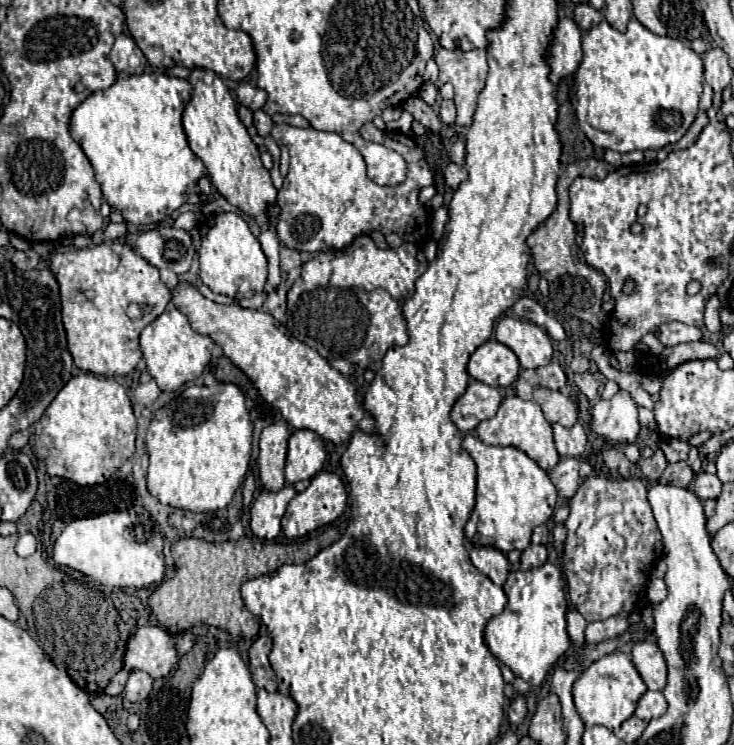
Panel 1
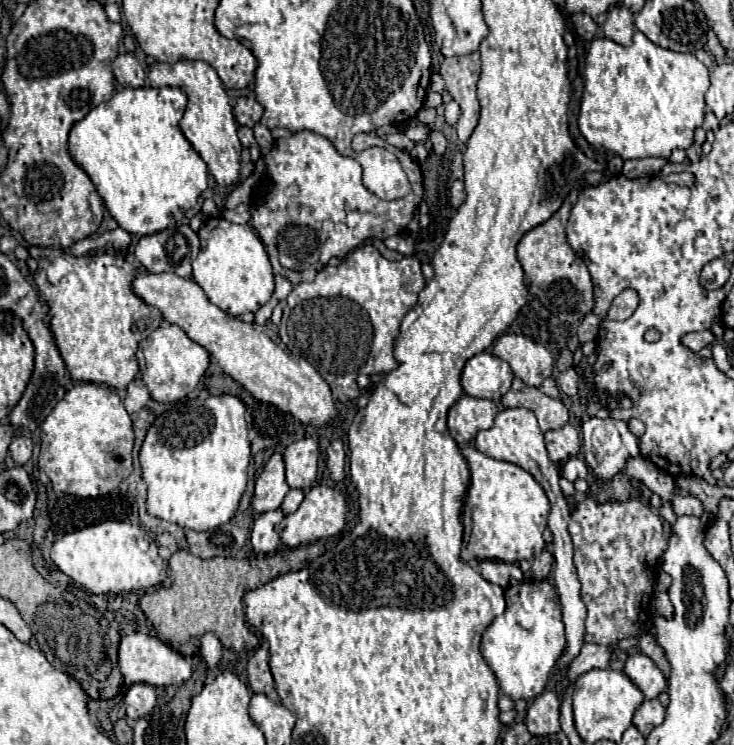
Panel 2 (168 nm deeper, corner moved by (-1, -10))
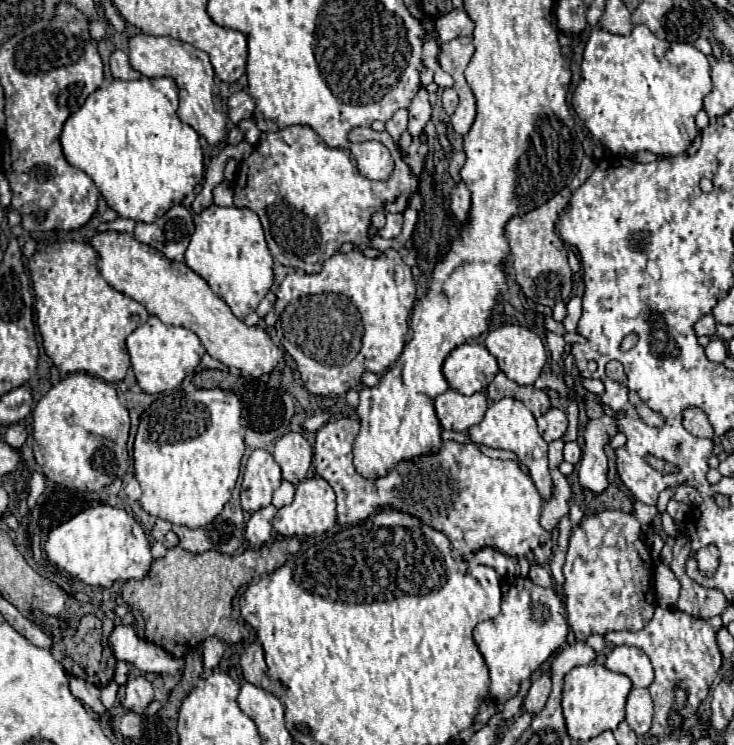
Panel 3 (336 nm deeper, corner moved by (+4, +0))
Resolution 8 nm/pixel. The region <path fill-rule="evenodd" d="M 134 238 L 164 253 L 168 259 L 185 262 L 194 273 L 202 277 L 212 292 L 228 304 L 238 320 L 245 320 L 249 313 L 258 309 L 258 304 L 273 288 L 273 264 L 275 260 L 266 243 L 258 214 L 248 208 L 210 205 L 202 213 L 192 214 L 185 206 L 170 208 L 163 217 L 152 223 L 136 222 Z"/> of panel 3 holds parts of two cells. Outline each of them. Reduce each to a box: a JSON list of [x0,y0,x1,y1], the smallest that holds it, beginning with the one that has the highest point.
[[133,204,194,262],[184,204,275,320]]

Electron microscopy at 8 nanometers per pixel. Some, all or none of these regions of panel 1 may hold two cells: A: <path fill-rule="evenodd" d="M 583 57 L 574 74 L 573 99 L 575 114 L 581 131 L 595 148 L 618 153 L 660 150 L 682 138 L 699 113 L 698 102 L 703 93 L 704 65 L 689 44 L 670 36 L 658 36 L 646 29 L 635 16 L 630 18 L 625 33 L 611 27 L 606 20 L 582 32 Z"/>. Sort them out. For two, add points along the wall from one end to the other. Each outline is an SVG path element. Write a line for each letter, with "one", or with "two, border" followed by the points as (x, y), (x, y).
A: one

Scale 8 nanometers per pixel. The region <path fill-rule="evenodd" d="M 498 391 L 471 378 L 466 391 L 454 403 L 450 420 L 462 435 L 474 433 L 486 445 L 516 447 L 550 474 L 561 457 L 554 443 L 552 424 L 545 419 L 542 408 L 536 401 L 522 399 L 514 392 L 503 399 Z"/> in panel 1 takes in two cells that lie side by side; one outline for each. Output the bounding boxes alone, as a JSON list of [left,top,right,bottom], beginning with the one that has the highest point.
[[450,378,503,435],[474,392,561,474]]

